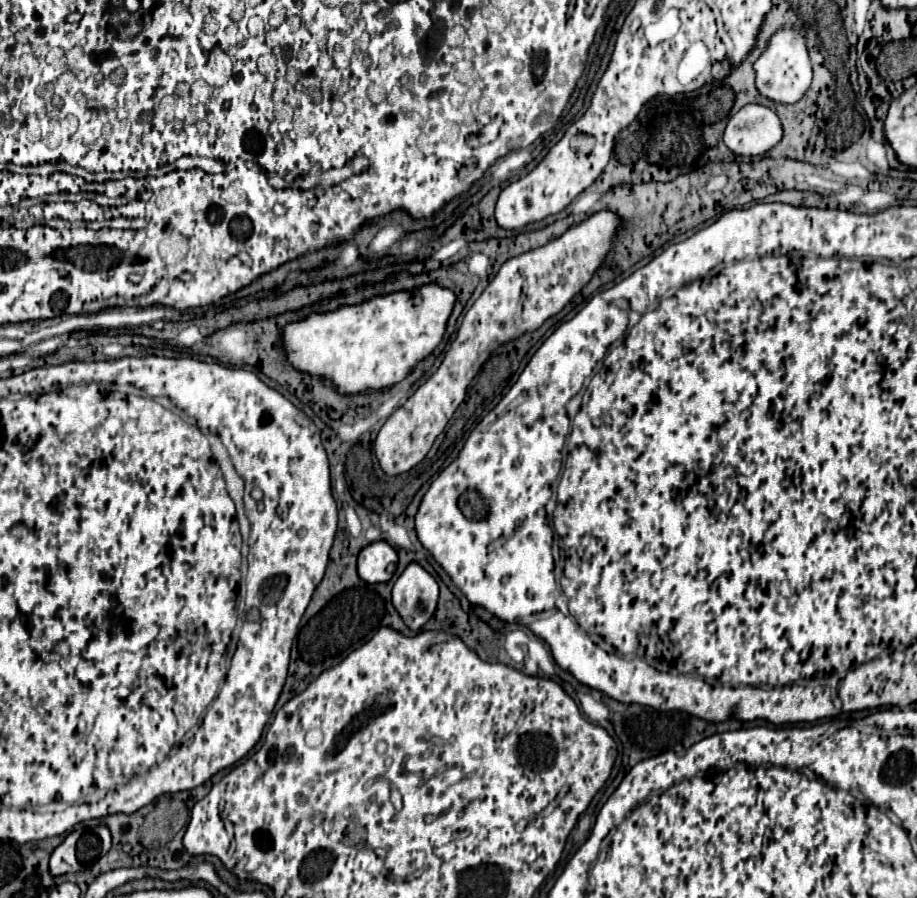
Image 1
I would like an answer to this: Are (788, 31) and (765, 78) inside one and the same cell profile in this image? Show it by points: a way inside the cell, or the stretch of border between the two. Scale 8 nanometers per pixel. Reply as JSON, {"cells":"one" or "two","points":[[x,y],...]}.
{"cells":"one","points":[[772,55]]}

